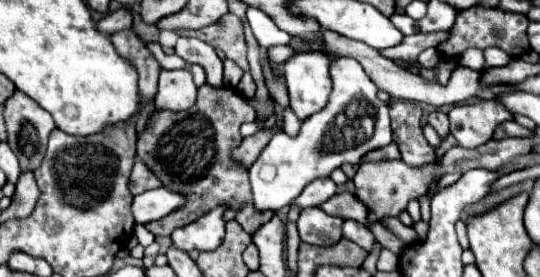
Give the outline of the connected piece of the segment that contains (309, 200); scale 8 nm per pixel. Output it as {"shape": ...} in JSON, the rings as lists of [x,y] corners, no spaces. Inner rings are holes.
{"shape":[[[315,179],[301,191],[297,199],[293,199],[291,205],[297,205],[299,209],[305,207],[321,207],[327,199],[331,199],[337,193],[337,185],[331,179]]]}

